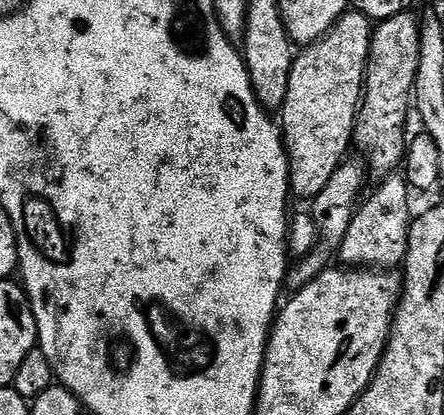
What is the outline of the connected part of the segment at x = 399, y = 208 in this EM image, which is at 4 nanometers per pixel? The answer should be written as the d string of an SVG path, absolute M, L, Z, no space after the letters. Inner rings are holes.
M393 173L380 180L381 184L368 192L369 200L362 202L353 213L353 220L339 248L339 259L349 269L397 269L405 262L409 248L409 195L411 188L401 173Z

